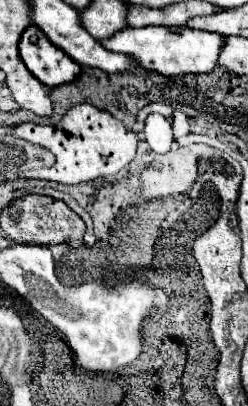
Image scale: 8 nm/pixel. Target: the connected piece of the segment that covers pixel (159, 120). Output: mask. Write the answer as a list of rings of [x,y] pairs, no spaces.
[[[149,114],[145,120],[145,140],[155,152],[167,152],[173,142],[171,122],[161,114]]]

